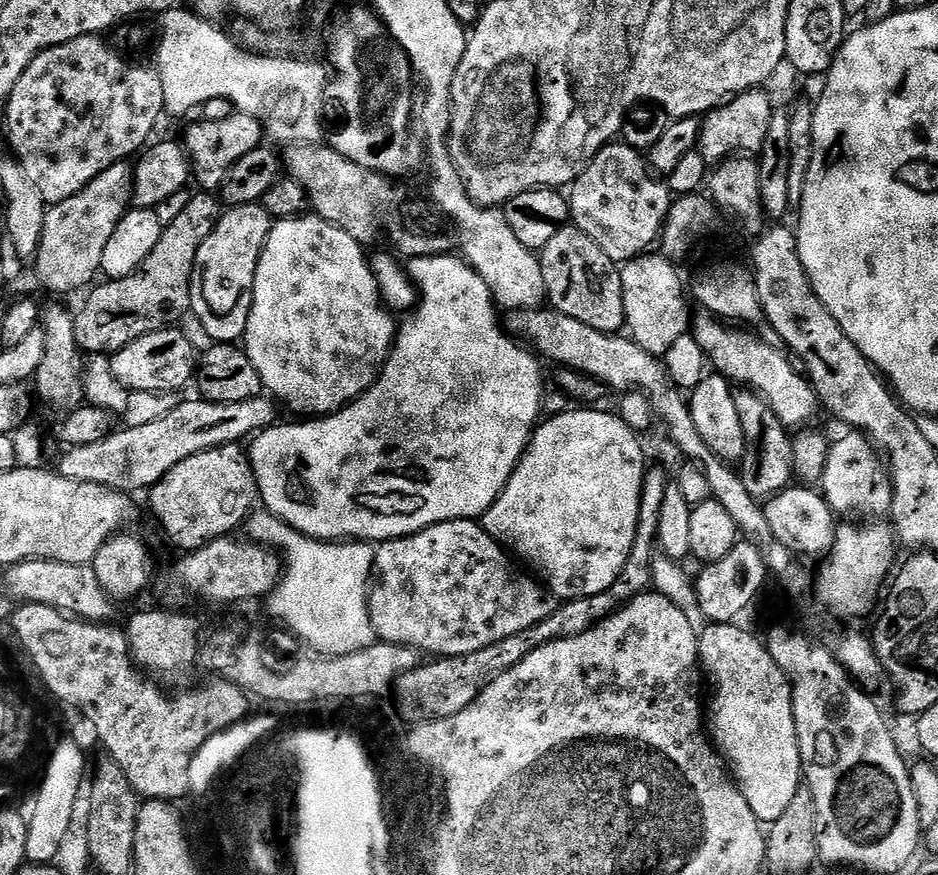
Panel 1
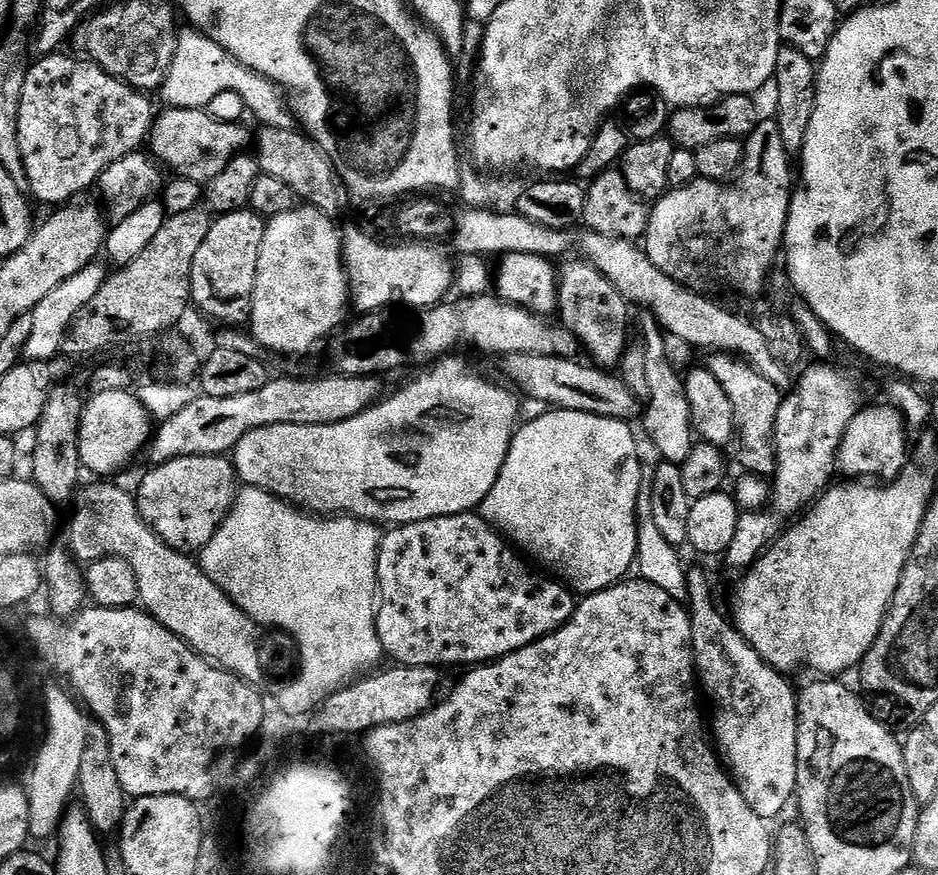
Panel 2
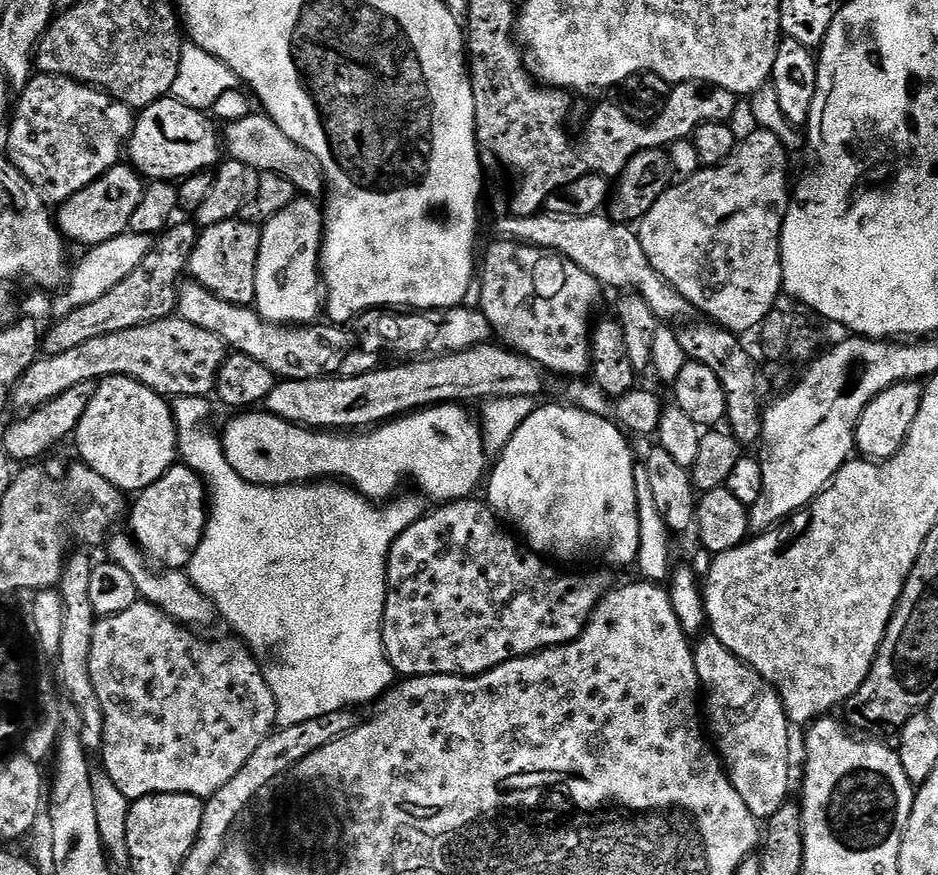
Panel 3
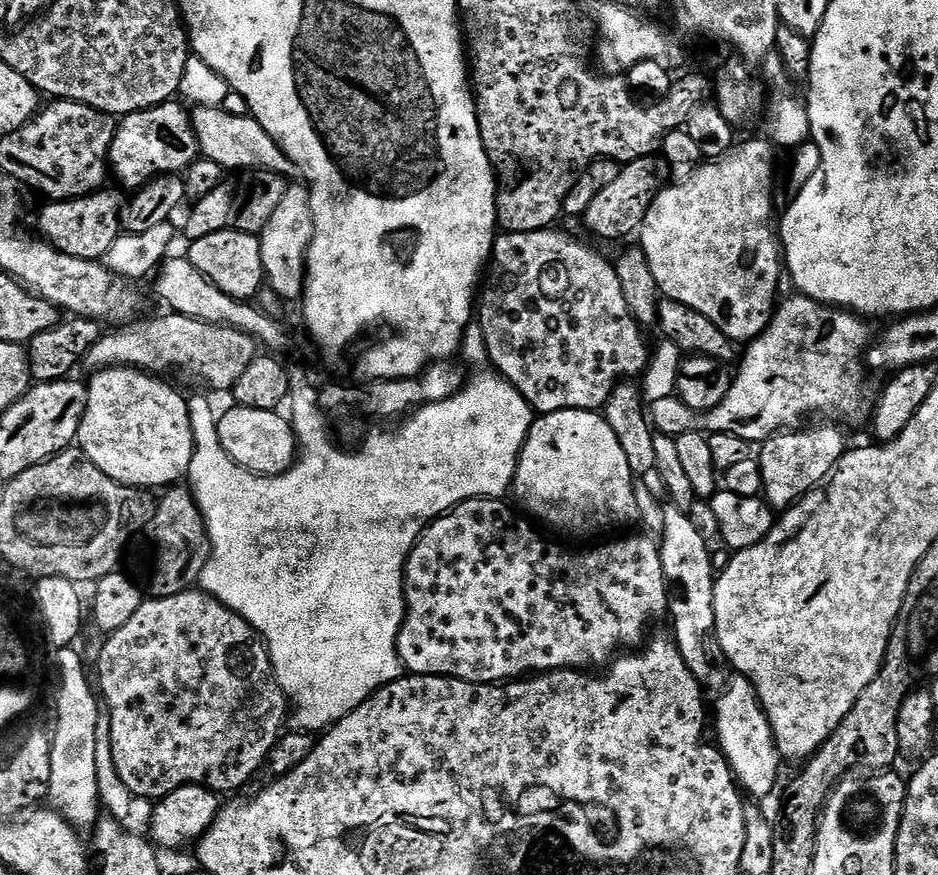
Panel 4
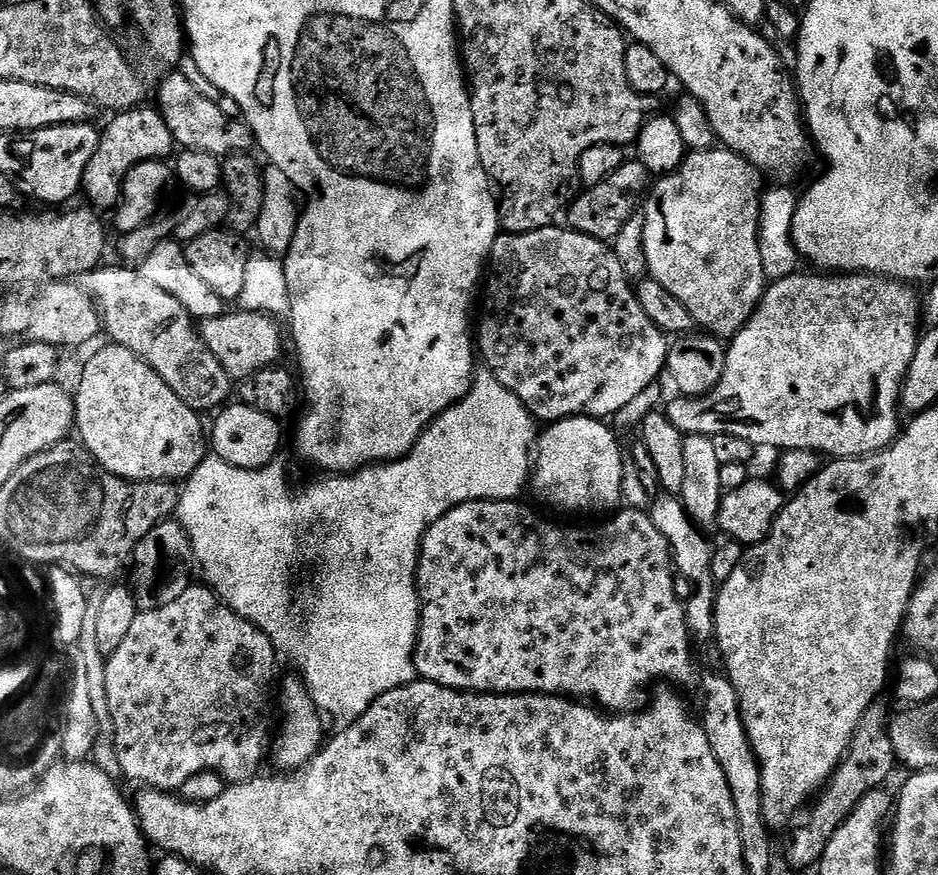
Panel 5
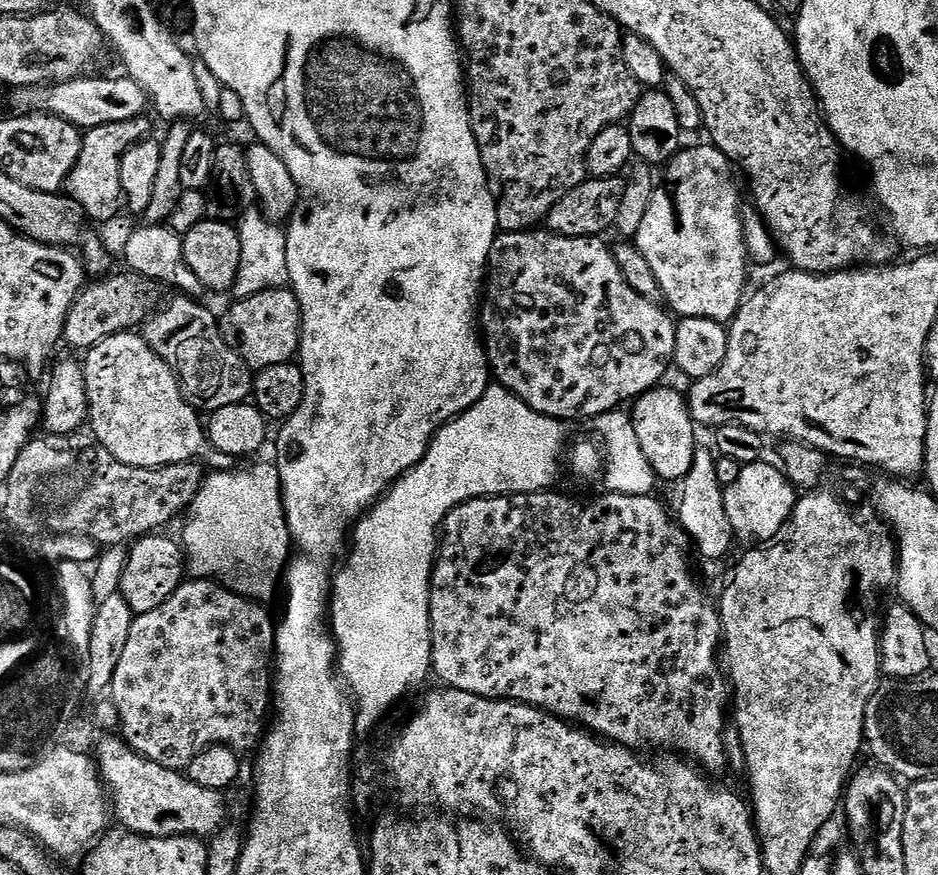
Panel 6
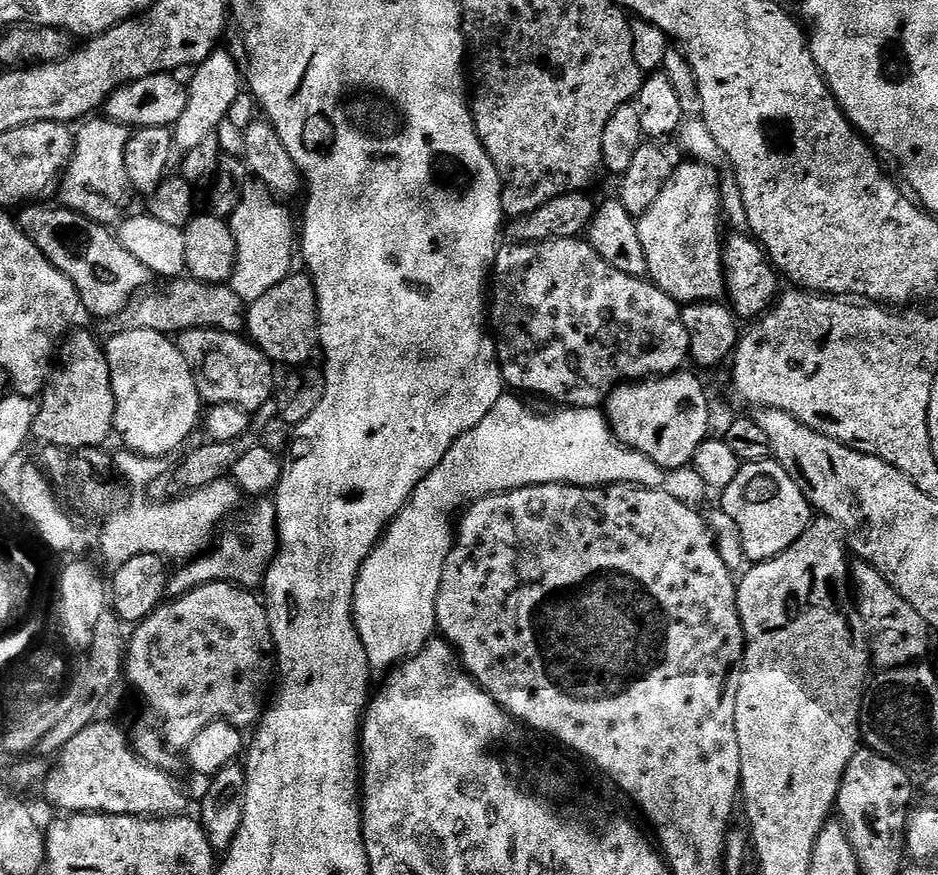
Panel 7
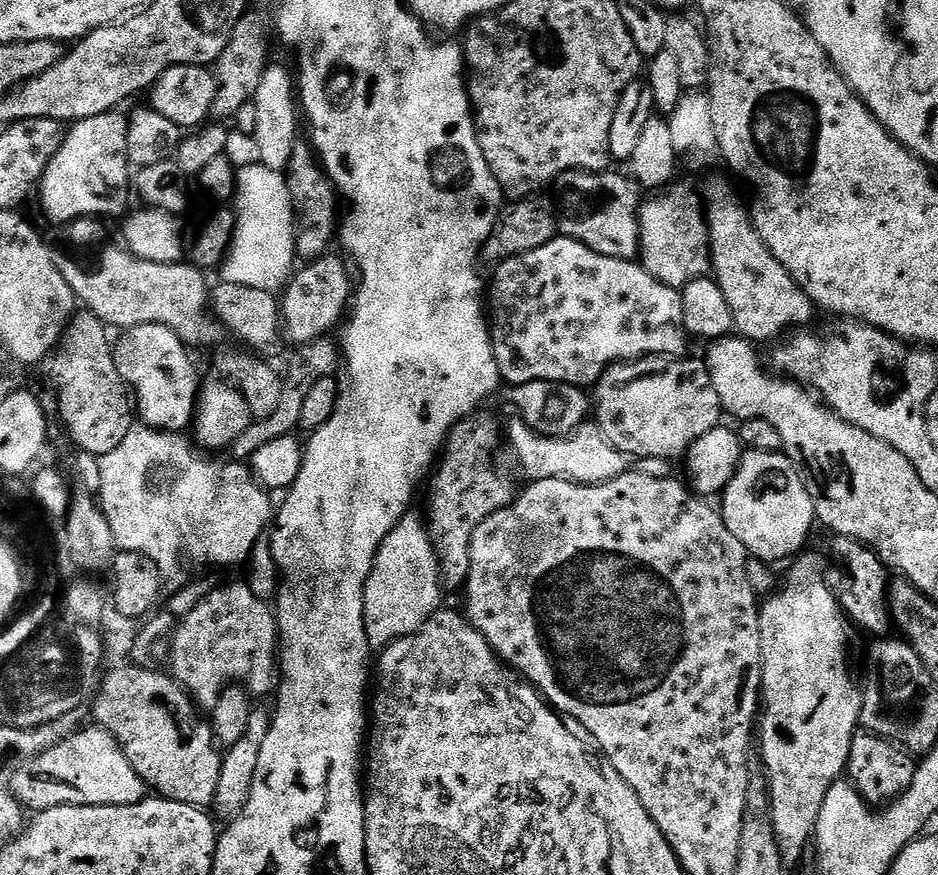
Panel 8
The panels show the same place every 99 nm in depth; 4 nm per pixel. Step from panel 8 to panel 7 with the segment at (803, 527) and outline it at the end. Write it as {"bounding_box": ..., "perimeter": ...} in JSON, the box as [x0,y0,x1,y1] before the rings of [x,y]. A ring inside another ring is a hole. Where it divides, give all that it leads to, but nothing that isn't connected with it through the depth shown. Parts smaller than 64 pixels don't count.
{"bounding_box":[722,458,814,562],"perimeter":[[[774,458],[753,464],[741,463],[738,478],[724,489],[722,499],[722,509],[738,526],[742,550],[752,562],[769,560],[794,546],[814,519],[812,505],[794,478],[790,478],[790,474]]]}

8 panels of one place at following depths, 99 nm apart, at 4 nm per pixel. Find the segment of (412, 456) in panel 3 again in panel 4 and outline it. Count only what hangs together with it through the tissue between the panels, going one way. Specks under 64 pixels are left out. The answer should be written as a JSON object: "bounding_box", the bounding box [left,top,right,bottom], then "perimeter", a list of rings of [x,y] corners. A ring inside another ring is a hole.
{"bounding_box":[216,406,298,476],"perimeter":[[[232,406],[225,416],[219,417],[216,429],[222,442],[222,450],[245,473],[253,476],[280,476],[292,467],[298,455],[296,435],[292,433],[292,425],[287,419],[280,417],[279,411],[250,410]]]}

